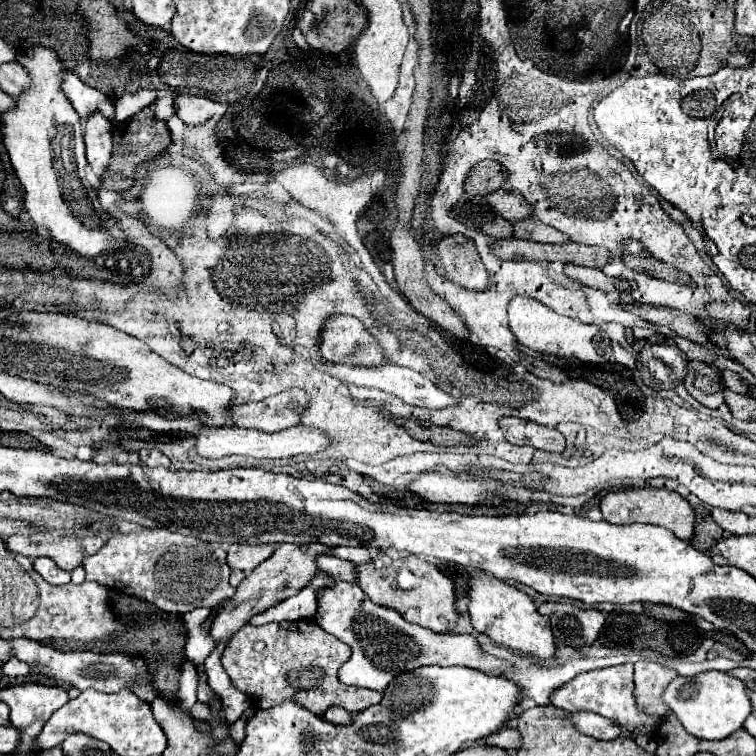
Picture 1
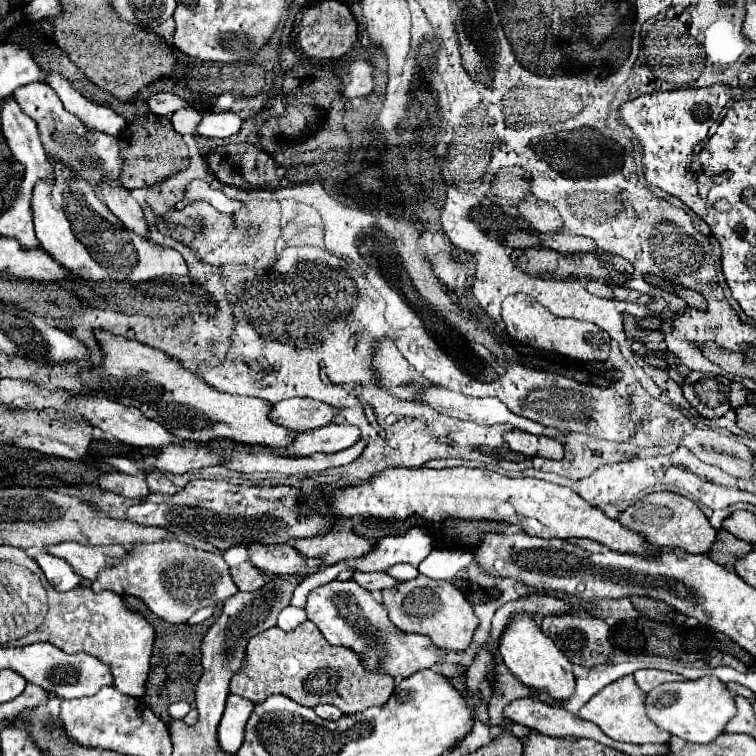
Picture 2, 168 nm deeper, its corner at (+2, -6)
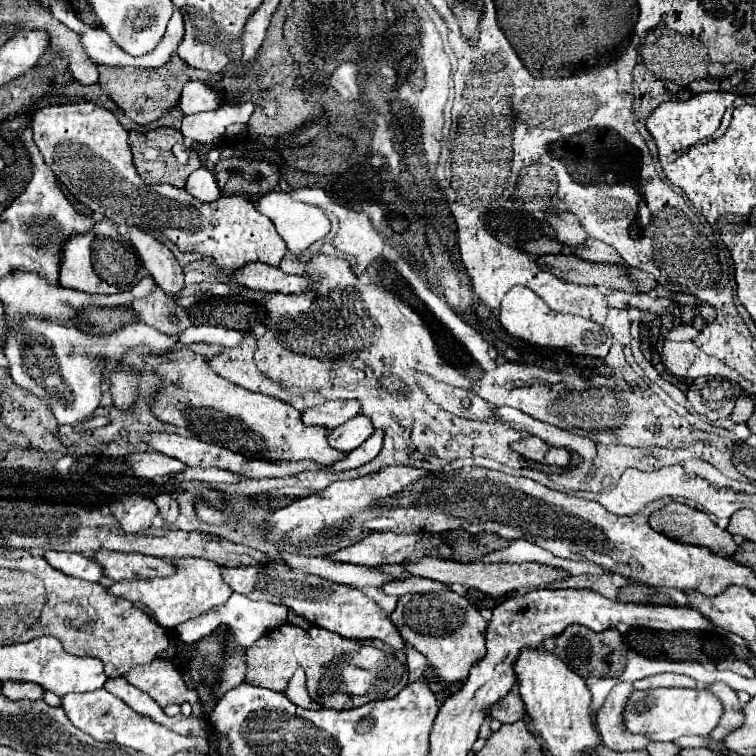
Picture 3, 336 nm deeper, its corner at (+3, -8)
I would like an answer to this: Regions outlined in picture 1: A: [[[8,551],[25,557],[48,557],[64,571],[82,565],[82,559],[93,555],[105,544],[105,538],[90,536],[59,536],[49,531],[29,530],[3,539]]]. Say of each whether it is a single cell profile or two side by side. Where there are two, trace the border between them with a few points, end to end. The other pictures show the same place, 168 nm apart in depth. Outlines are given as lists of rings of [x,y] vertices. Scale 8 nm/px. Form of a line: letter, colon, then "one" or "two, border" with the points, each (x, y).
A: one

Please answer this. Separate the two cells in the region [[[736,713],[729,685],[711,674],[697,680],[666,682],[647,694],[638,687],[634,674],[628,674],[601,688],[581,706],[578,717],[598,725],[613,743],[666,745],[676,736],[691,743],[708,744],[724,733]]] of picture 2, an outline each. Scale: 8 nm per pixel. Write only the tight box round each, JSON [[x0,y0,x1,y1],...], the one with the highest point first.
[[578,674,672,744],[645,674,737,744]]

